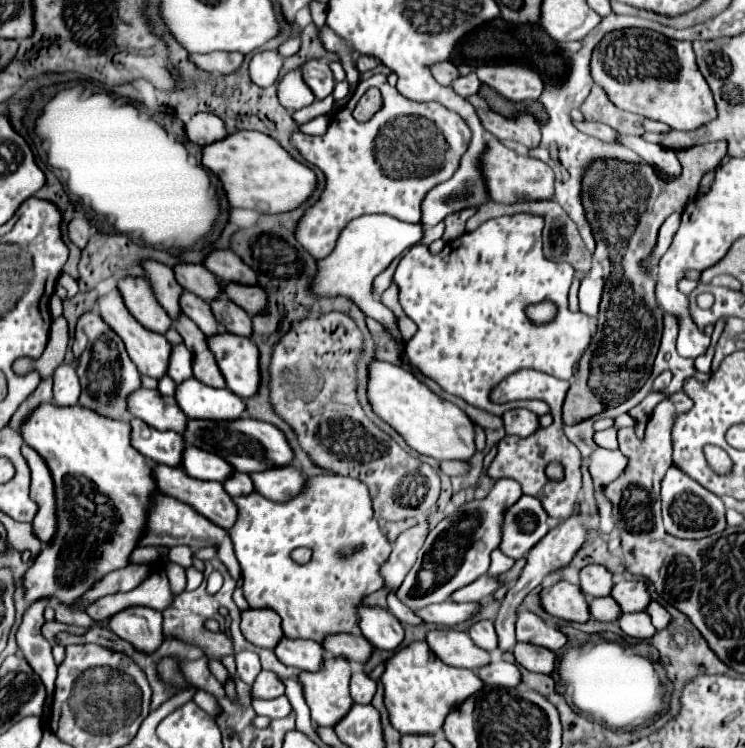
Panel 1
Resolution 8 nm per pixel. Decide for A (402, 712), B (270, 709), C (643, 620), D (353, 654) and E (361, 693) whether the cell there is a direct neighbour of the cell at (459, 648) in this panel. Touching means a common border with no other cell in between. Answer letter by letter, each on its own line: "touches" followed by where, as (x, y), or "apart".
A: touches (445, 662)
B: apart
C: apart
D: apart
E: apart

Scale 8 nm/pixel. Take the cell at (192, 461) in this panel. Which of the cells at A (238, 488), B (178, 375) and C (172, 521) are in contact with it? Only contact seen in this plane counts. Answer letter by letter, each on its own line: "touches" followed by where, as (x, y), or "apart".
A: touches (230, 478)
B: apart
C: apart

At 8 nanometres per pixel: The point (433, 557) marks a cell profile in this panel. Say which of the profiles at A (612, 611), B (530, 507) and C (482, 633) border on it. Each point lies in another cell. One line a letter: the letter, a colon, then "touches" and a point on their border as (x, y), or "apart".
A: apart
B: touches (502, 519)
C: apart

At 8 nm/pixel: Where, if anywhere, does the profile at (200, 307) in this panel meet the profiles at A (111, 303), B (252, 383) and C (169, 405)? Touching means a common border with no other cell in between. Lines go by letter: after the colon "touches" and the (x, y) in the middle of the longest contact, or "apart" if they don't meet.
A: apart
B: touches (214, 336)
C: apart

